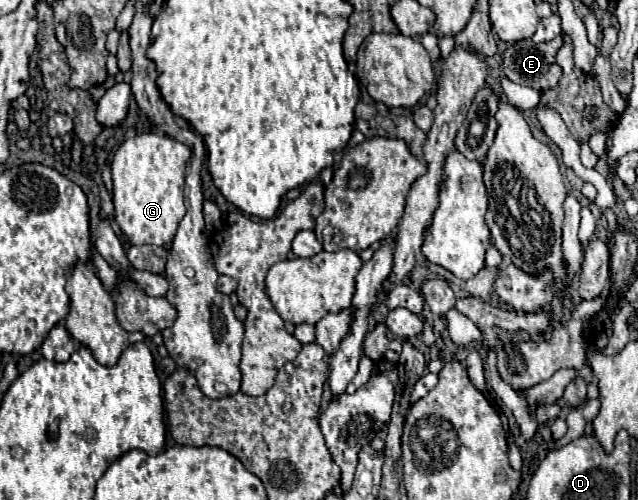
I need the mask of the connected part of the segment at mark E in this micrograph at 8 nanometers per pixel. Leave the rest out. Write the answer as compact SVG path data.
M559 34L551 42L535 44L533 40L521 40L511 44L503 52L505 76L521 86L531 86L535 90L553 88L561 78L561 68L555 62L555 54L563 46L563 36Z

